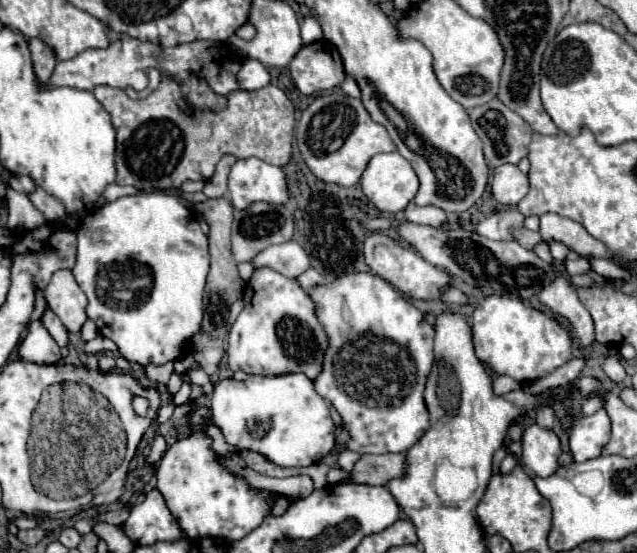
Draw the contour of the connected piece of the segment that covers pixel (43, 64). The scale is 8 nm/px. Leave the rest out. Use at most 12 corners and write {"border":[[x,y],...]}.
{"border":[[31,39],[31,49],[37,79],[51,79],[57,57],[41,39]]}

